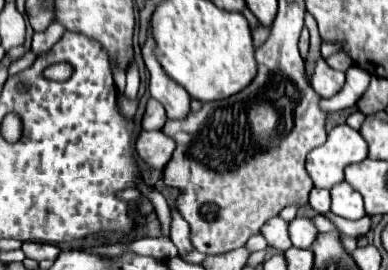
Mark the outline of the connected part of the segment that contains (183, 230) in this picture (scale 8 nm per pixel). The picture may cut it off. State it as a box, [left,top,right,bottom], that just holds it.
[169,206,193,254]

